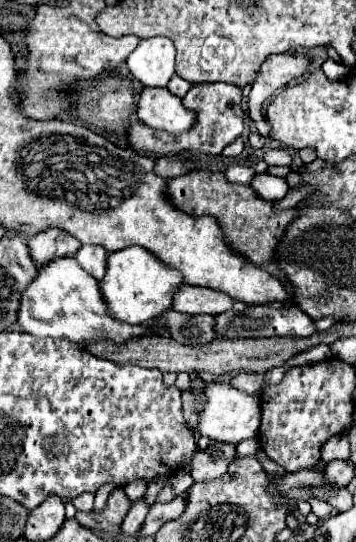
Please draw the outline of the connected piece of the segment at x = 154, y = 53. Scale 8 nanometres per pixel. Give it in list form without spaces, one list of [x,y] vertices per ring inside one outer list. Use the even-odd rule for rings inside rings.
[[[154,36],[140,40],[126,64],[130,74],[144,86],[166,86],[174,76],[174,58],[176,46],[170,42],[170,38]]]

